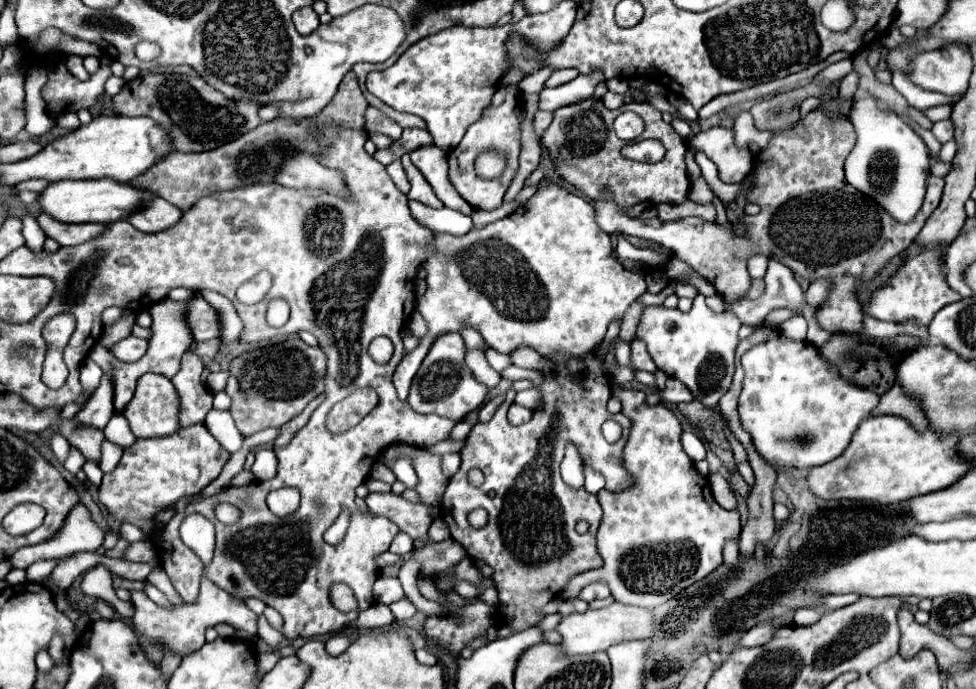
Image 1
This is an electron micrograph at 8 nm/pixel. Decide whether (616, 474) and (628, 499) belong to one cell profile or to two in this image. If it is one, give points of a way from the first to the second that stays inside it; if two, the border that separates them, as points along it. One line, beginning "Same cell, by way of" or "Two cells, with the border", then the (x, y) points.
Two cells, with the border (607, 488), (611, 488), (612, 491), (623, 491), (635, 485), (634, 478), (632, 475), (628, 475), (627, 469), (624, 467), (623, 452), (630, 433)

